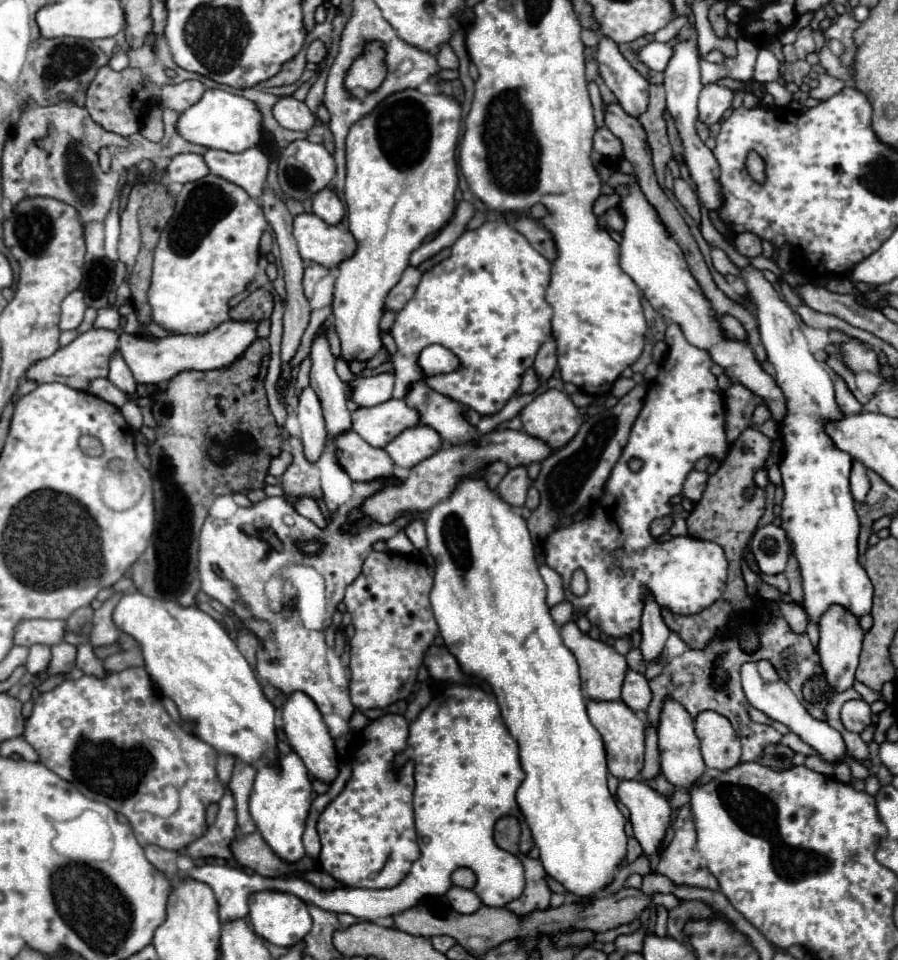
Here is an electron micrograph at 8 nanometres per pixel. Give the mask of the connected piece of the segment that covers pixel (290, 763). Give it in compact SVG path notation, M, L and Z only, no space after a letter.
M290 753L280 759L278 767L266 765L260 767L254 781L254 791L250 797L250 815L258 827L258 833L264 837L268 847L286 863L296 863L304 857L302 833L308 819L312 803L312 785L308 771L302 759L296 753Z

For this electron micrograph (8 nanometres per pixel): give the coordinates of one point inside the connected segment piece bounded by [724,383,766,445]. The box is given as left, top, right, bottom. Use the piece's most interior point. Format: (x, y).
(740, 402)

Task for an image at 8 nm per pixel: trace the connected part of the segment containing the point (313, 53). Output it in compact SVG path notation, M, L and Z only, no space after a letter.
M312 41L310 45L308 45L308 49L306 49L306 55L308 55L308 61L312 61L312 63L322 63L324 61L324 57L326 57L326 47L324 47L324 43L322 41Z

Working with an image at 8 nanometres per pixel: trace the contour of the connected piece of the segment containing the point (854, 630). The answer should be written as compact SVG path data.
M832 605L820 621L820 643L818 643L818 655L820 655L820 665L824 671L824 677L834 693L842 693L852 687L854 683L854 673L858 667L858 657L862 649L862 637L864 631L860 629L858 619L852 613L846 613L840 605Z

